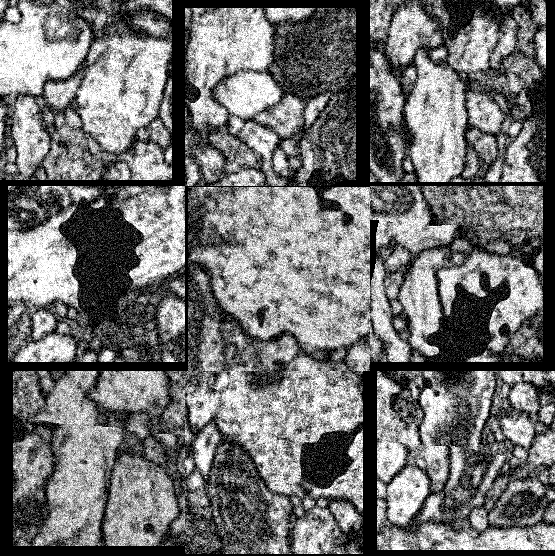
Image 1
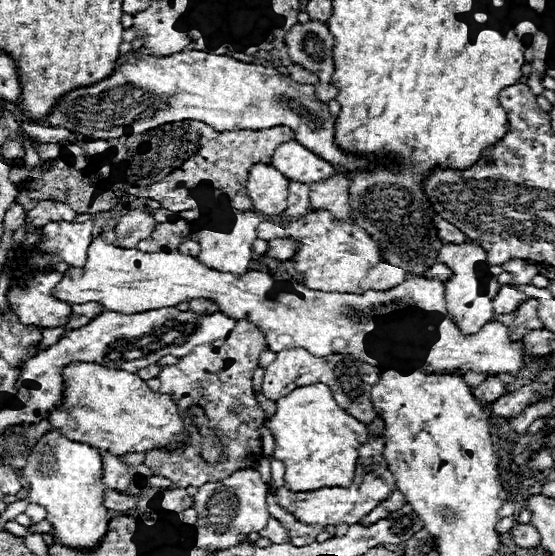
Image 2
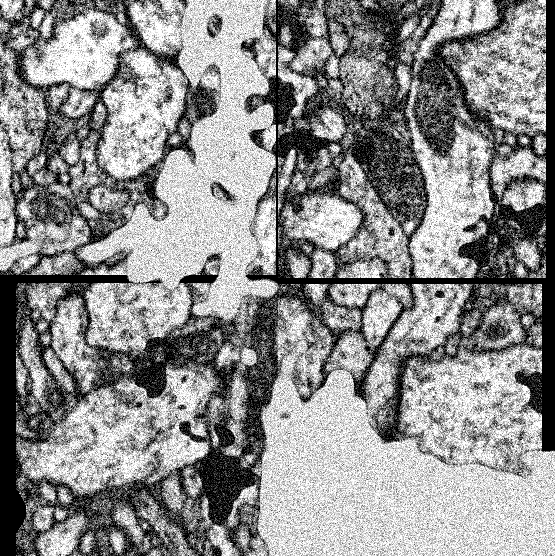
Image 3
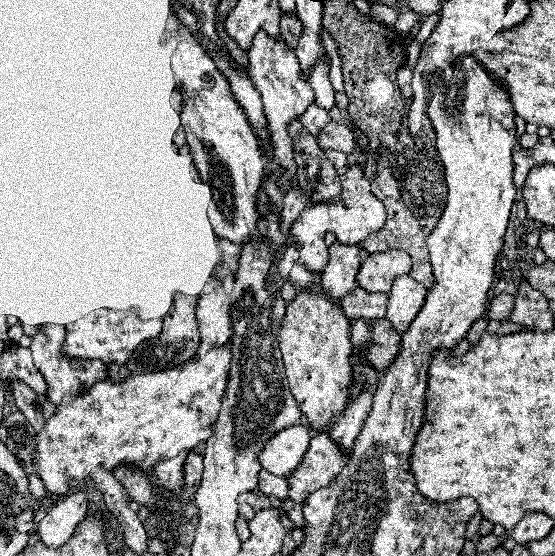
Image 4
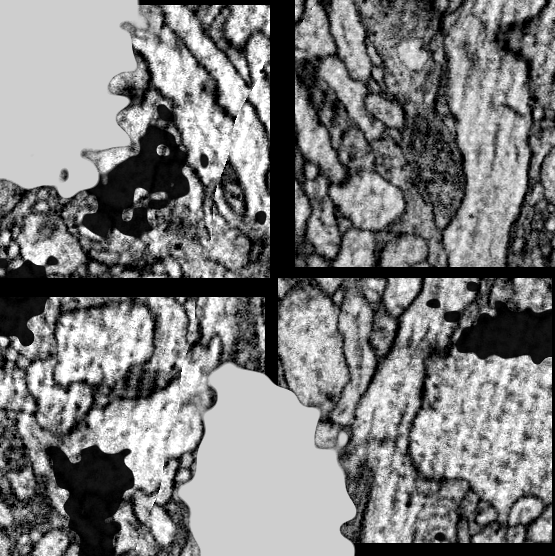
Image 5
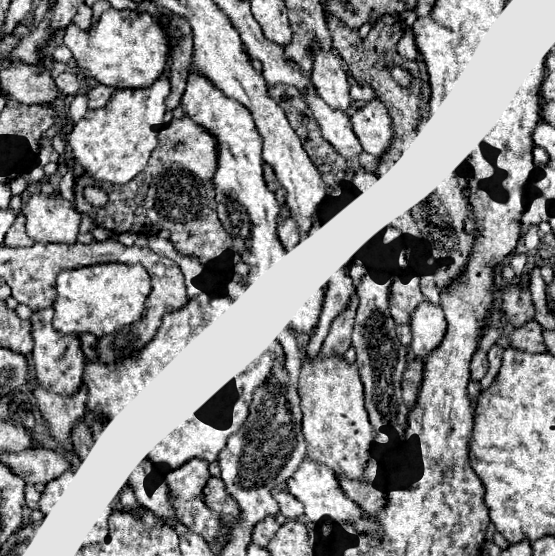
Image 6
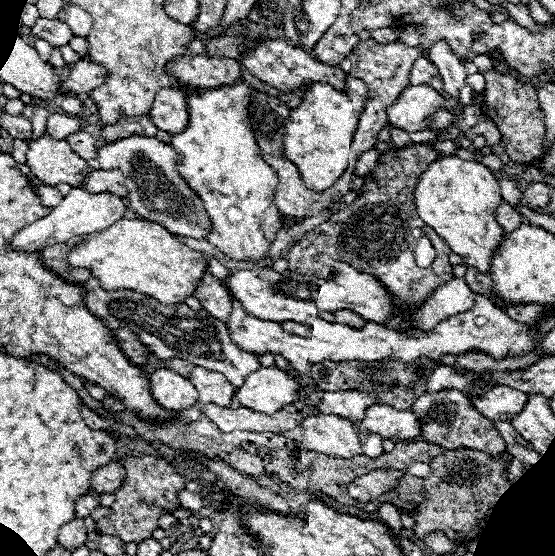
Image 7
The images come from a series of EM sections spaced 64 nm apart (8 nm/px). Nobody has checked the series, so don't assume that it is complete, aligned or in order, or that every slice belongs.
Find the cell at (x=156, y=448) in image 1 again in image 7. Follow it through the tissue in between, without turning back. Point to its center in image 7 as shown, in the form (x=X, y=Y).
(x=296, y=329)

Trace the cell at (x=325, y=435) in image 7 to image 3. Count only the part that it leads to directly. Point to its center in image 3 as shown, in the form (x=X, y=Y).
(x=328, y=125)

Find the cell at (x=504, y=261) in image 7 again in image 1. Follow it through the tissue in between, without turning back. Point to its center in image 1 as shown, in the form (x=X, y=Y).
(x=51, y=44)

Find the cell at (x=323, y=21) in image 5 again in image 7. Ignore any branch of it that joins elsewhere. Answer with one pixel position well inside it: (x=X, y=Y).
(x=502, y=403)

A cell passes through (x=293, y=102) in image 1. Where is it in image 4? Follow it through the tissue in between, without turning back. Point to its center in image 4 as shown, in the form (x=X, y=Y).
(x=325, y=459)

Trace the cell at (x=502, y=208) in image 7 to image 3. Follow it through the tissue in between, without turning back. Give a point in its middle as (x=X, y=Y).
(x=99, y=115)

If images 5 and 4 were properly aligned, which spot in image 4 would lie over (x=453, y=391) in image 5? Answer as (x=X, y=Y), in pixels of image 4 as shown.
(x=461, y=407)

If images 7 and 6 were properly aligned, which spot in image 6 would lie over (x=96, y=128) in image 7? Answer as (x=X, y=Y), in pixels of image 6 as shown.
(x=245, y=529)

